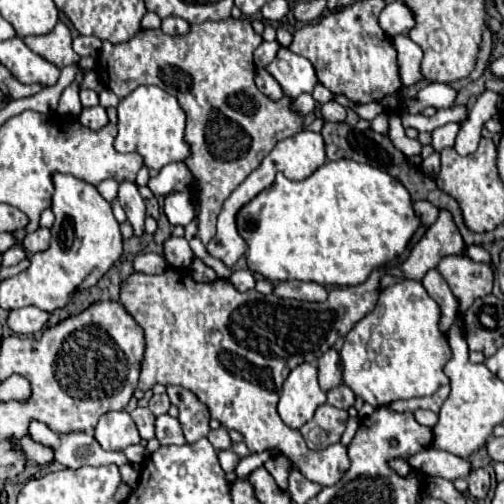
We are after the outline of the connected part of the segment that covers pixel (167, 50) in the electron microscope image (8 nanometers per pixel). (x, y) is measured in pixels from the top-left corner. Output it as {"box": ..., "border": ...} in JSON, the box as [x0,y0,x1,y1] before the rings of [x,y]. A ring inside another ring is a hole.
{"box":[97,18,303,244],"border":[[[227,18],[221,22],[203,22],[191,24],[189,32],[183,36],[167,36],[161,30],[145,30],[141,28],[131,40],[121,44],[103,42],[101,56],[97,60],[97,74],[101,82],[111,88],[119,98],[125,98],[141,84],[155,84],[165,92],[173,94],[181,108],[187,114],[185,142],[191,146],[191,158],[187,158],[187,168],[195,178],[195,186],[191,188],[193,196],[199,202],[197,214],[197,236],[203,244],[207,244],[215,236],[215,222],[223,208],[223,202],[229,194],[261,164],[261,160],[273,150],[273,146],[303,130],[303,116],[293,110],[293,98],[283,96],[281,100],[271,100],[263,92],[257,90],[253,76],[253,50],[261,44],[261,36],[257,36],[251,28],[249,18]]]}

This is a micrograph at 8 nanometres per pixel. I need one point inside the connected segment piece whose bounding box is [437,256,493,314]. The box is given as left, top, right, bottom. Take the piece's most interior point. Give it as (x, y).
(468, 280)

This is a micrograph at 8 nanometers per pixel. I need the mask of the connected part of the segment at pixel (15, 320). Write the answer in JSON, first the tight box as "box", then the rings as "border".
{"box":[9,306,49,336],"border":[[[25,306],[25,308],[17,308],[9,312],[9,328],[15,334],[23,334],[23,336],[33,336],[35,332],[39,332],[49,320],[49,314],[35,308],[35,306]]]}

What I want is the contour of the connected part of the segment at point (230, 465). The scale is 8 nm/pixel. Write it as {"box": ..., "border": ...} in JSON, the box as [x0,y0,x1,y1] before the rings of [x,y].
{"box":[219,450,239,472],"border":[[[221,450],[219,452],[219,462],[221,462],[221,468],[225,472],[233,472],[235,470],[235,462],[239,462],[239,456],[233,450]]]}

